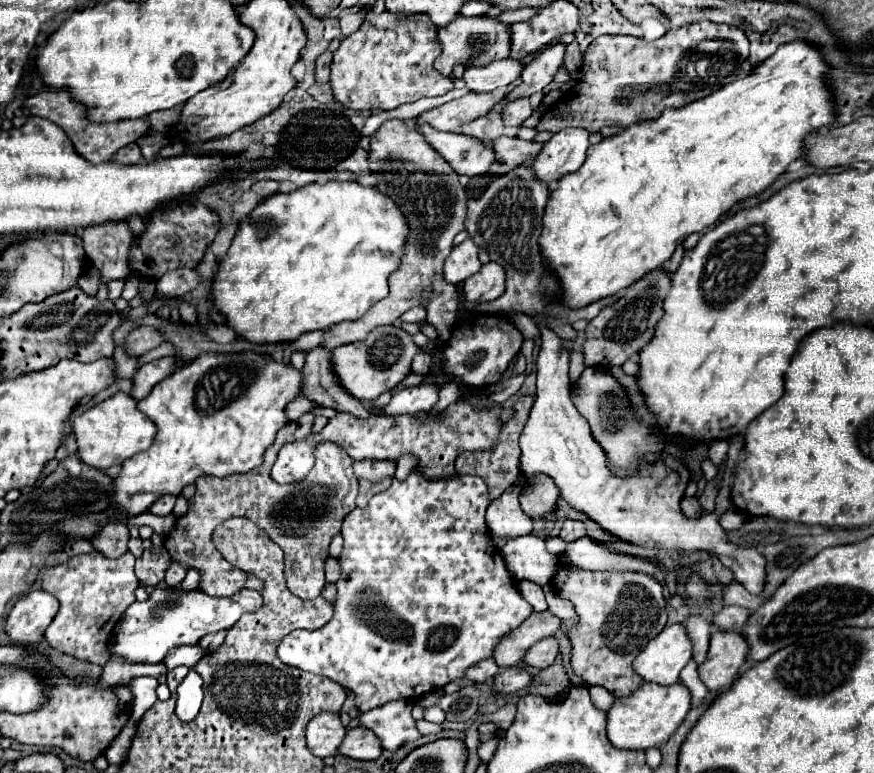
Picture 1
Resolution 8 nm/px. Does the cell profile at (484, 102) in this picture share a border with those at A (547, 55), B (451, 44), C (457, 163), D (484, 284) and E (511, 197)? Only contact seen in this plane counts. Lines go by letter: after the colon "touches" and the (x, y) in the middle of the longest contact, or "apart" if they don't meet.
A: touches (506, 96)
B: apart
C: touches (434, 128)
D: apart
E: apart

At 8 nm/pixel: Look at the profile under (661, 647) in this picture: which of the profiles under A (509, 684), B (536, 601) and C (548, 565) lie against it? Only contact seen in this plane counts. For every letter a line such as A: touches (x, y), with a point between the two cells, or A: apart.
A: apart
B: apart
C: apart

